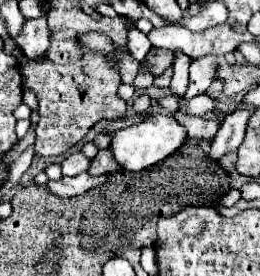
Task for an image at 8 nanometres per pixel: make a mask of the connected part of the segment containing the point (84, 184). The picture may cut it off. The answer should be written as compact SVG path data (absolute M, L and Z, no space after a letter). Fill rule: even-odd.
M87 173L75 175L75 177L61 177L59 181L49 181L47 183L47 195L55 195L59 199L69 199L73 195L81 195L85 191L89 191L91 187L97 187L101 183L105 183L107 177L99 175L99 177L91 177Z

